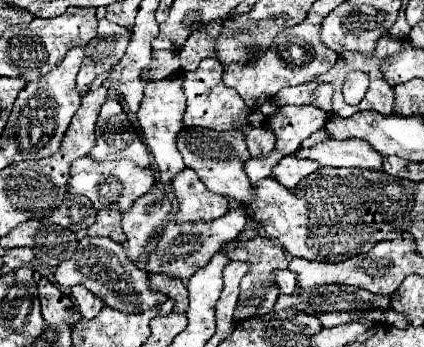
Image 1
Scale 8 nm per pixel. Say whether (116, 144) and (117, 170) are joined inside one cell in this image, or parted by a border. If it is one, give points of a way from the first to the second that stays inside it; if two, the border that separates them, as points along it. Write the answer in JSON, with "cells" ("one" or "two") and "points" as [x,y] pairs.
{"cells":"two","points":[[89,155],[92,156],[92,159],[98,161],[129,159],[133,162],[136,162],[139,166],[147,167],[148,165],[151,165]]}

